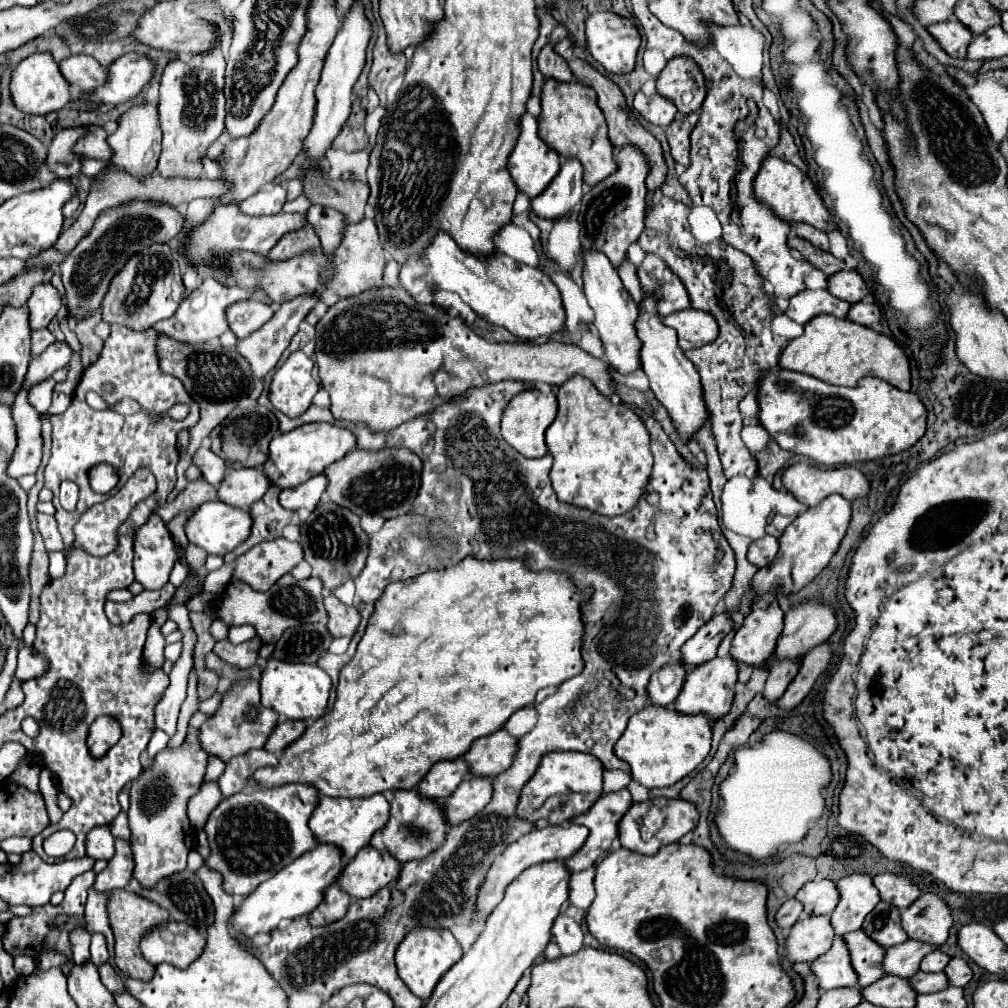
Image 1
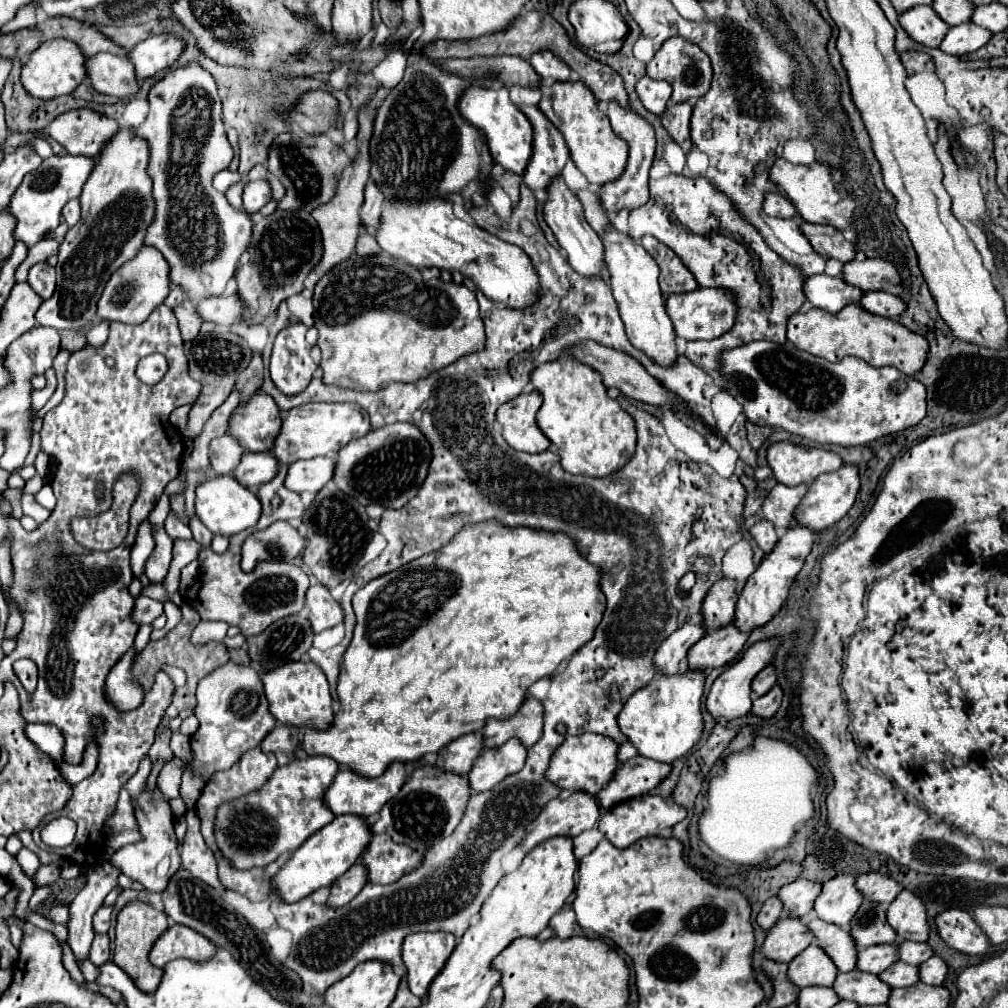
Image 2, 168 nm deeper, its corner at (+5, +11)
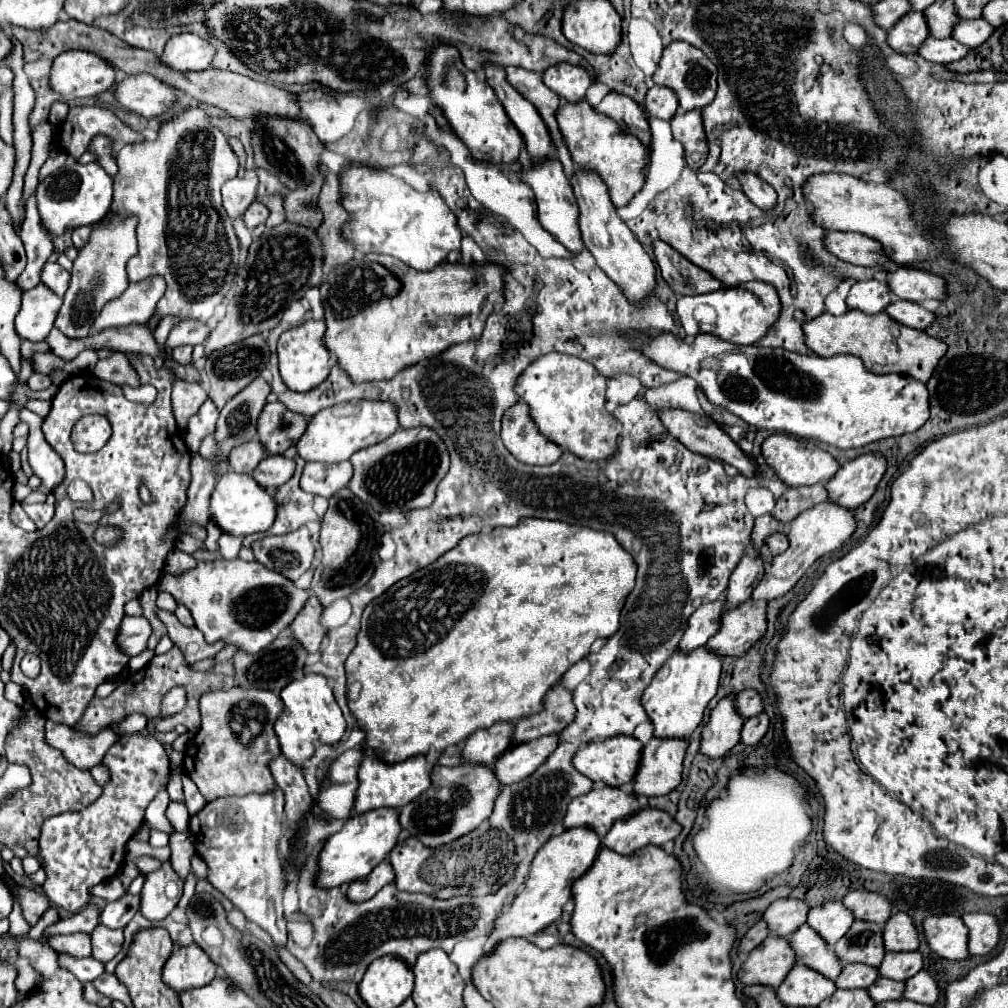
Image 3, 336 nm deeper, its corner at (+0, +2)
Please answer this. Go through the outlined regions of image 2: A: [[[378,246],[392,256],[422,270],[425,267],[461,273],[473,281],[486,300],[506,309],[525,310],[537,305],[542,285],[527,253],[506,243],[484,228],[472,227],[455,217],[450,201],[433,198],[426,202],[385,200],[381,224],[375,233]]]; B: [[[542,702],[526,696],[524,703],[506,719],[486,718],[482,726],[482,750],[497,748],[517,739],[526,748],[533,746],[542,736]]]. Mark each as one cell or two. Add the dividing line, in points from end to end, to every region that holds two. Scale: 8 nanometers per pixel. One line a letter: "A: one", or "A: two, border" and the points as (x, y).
A: one
B: one

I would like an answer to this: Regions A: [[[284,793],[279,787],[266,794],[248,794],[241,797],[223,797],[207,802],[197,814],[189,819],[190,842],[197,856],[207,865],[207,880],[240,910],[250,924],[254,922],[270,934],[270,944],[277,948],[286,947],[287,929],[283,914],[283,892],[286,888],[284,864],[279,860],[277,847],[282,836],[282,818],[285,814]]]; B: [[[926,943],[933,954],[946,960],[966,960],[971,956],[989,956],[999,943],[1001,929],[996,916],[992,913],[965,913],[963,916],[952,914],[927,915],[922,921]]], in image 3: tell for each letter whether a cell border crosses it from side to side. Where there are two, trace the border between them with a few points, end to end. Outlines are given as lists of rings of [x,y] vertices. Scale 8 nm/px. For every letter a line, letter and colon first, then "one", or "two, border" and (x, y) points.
A: one
B: two, border (961, 917), (966, 929), (966, 951), (970, 956)

